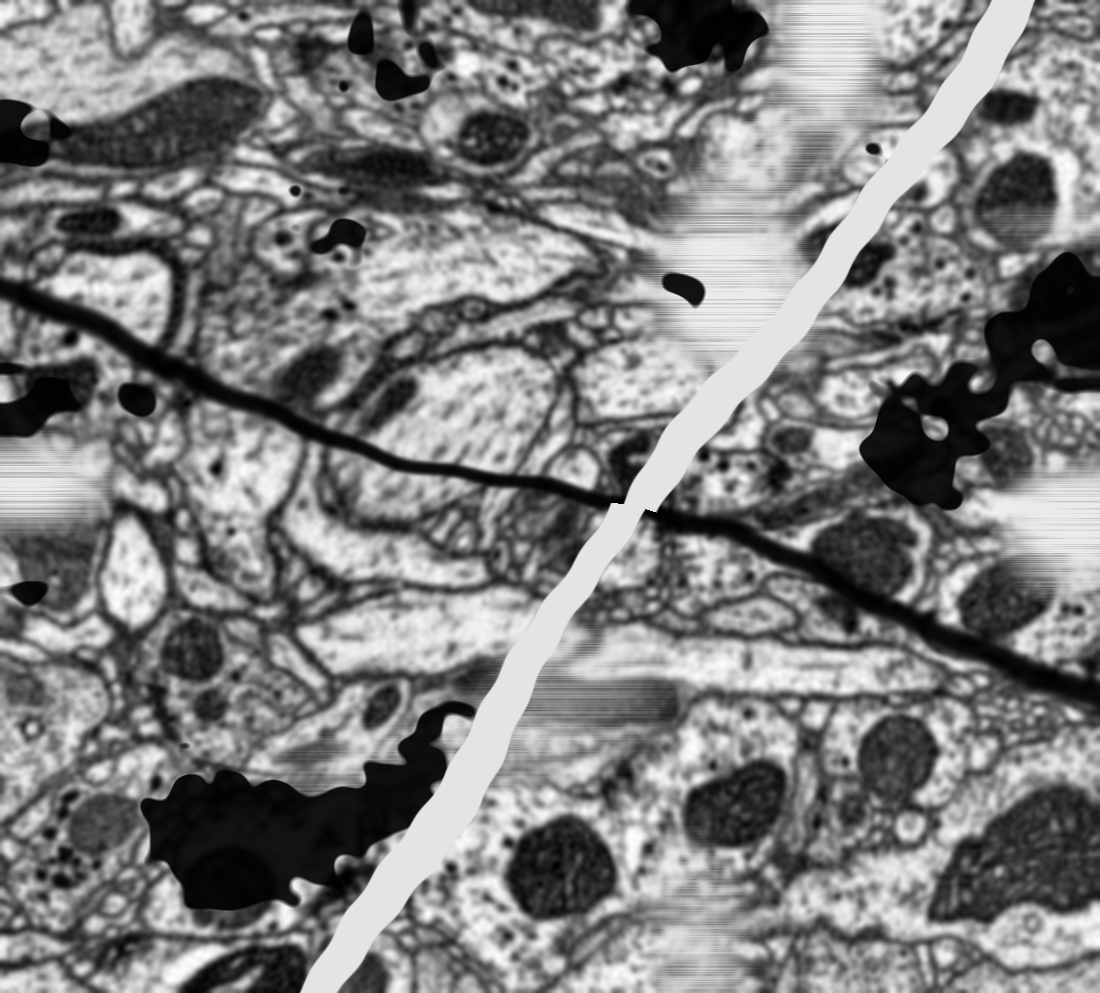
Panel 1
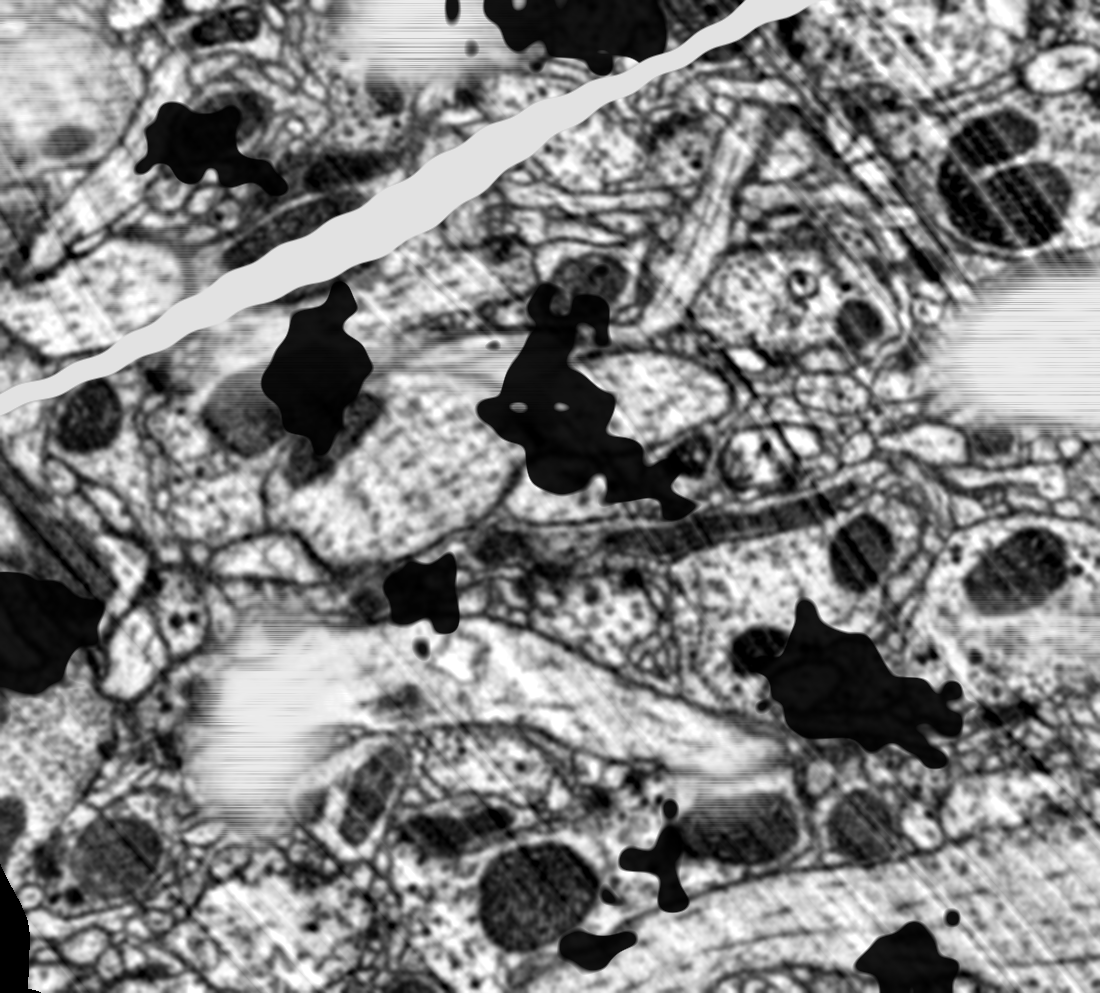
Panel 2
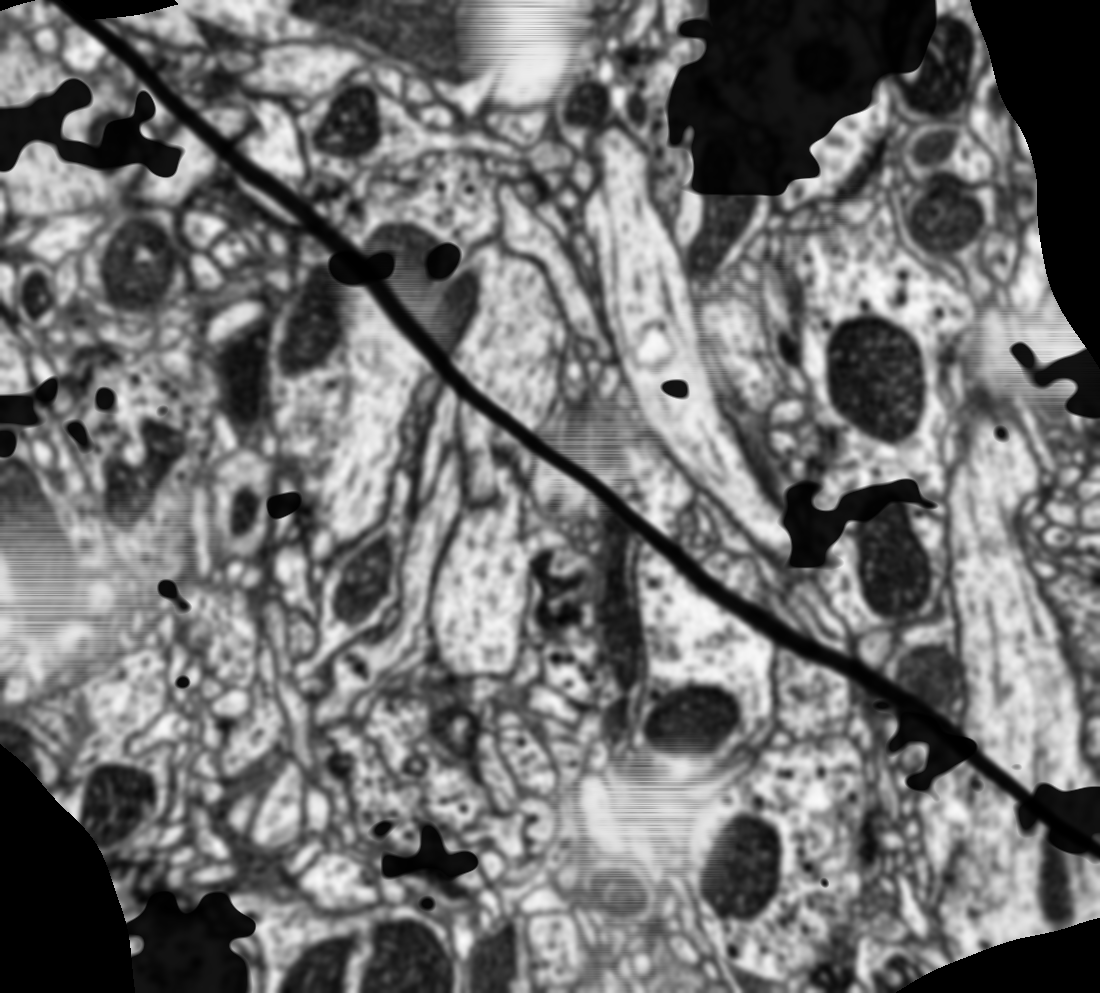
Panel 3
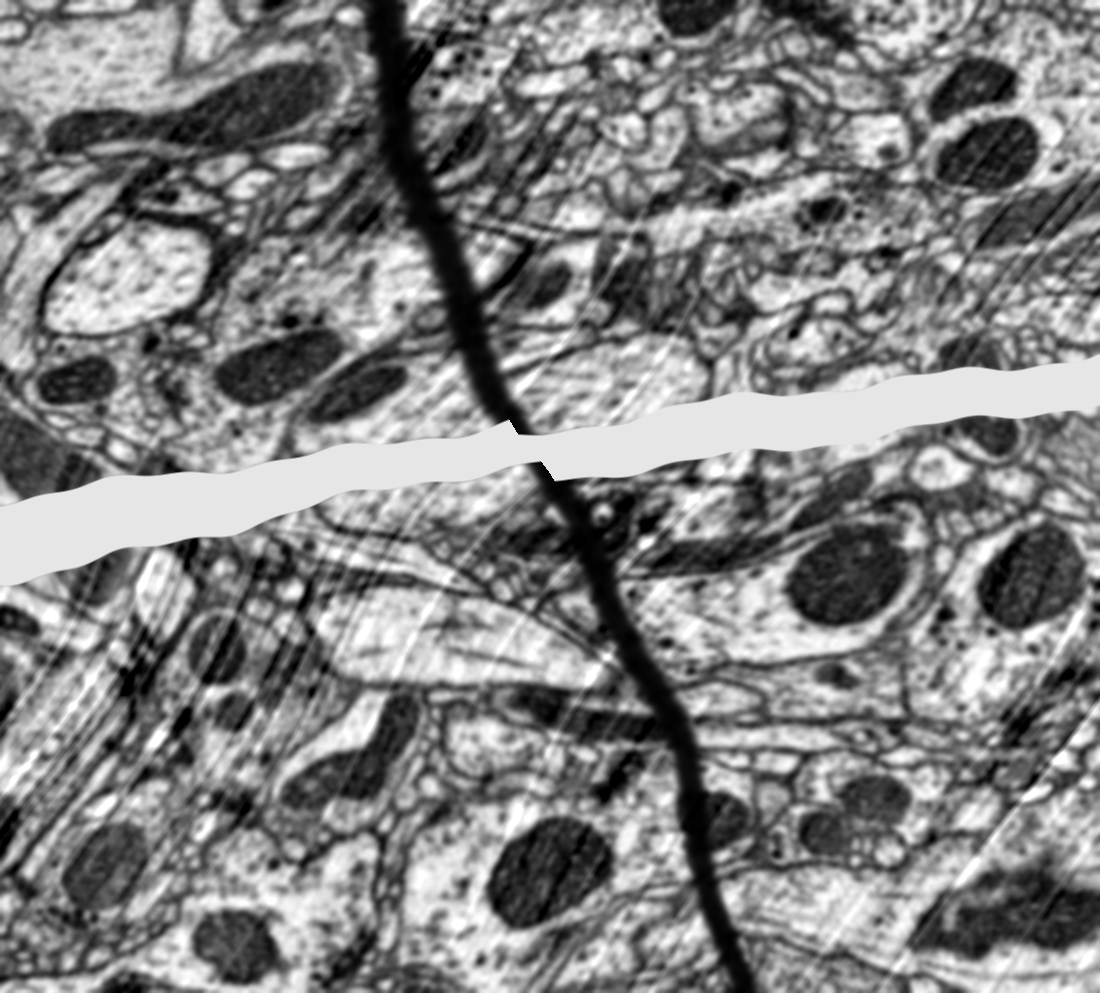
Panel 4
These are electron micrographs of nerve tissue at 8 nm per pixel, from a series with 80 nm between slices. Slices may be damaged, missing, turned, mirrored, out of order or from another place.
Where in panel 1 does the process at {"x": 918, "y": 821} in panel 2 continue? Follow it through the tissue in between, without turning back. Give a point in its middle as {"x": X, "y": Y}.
{"x": 912, "y": 826}

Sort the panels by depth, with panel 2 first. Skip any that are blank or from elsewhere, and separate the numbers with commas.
2, 3, 4, 1

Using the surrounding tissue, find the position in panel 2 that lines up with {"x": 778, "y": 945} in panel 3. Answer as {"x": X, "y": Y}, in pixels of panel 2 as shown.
{"x": 1088, "y": 594}

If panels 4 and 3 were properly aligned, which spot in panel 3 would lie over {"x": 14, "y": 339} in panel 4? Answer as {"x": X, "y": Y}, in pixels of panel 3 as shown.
{"x": 279, "y": 79}

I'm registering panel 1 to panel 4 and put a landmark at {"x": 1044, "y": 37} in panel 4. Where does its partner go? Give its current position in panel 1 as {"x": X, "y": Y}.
{"x": 1066, "y": 62}

